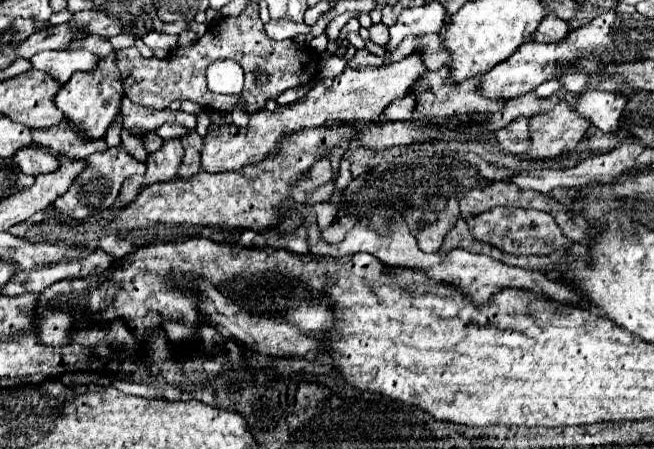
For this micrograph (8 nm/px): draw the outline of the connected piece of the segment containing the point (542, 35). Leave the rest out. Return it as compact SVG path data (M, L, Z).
M549 13L549 17L541 21L541 25L537 27L537 33L533 33L531 39L541 43L557 43L567 37L567 31L569 31L569 21L557 19L553 13Z

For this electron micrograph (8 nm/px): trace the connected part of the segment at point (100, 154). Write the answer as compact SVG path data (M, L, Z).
M121 147L97 151L97 153L89 155L85 161L89 161L89 169L85 169L85 173L81 173L81 177L77 177L77 181L73 181L73 185L69 187L69 191L63 197L57 197L57 201L53 201L55 211L65 213L67 217L73 217L73 219L87 219L97 211L113 207L123 181L131 175L145 175L145 163L131 157Z

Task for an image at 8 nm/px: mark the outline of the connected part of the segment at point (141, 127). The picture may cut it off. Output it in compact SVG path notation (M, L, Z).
M125 97L125 101L121 101L119 115L123 117L123 129L131 131L133 135L145 135L165 123L179 123L187 129L195 129L195 125L197 125L195 115L189 115L185 111L171 111L171 109L153 111L153 109L131 103L127 97Z

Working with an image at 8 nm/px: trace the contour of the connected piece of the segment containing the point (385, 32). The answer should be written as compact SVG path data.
M383 23L373 25L373 27L369 29L369 37L371 37L371 41L373 41L373 43L377 43L377 45L385 47L385 45L389 43L389 29L387 29Z

